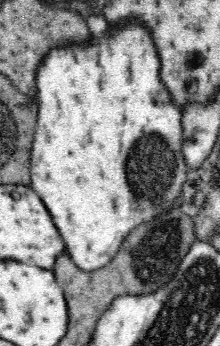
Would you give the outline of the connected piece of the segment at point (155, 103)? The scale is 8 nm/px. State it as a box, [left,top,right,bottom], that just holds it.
[30,21,189,273]

